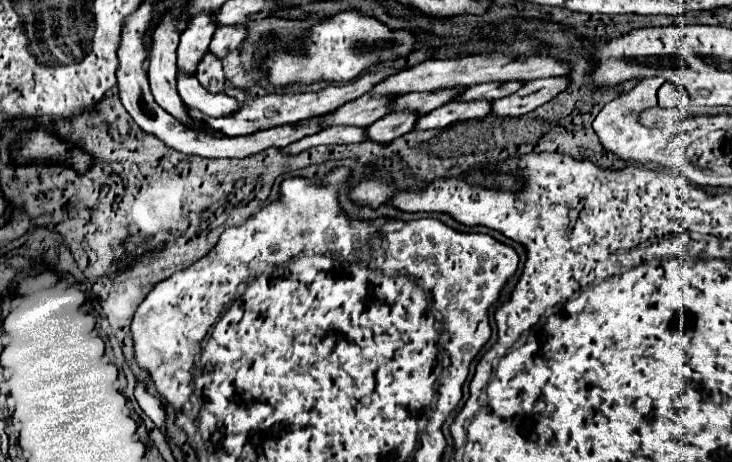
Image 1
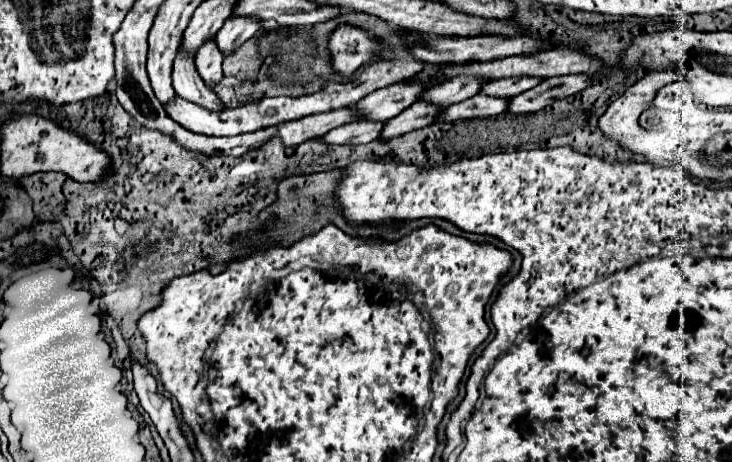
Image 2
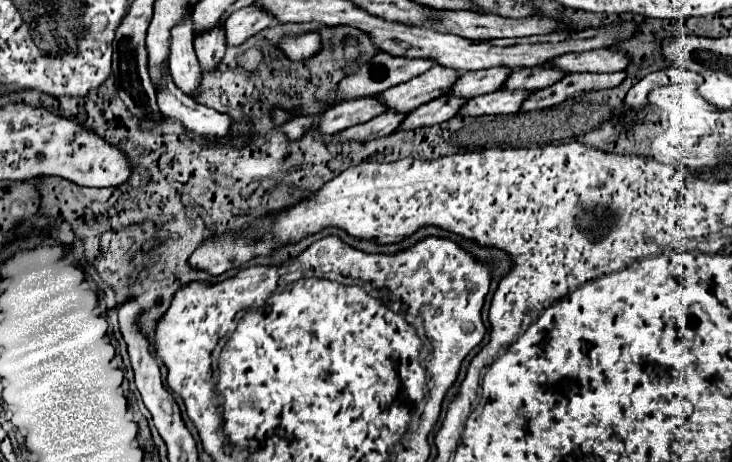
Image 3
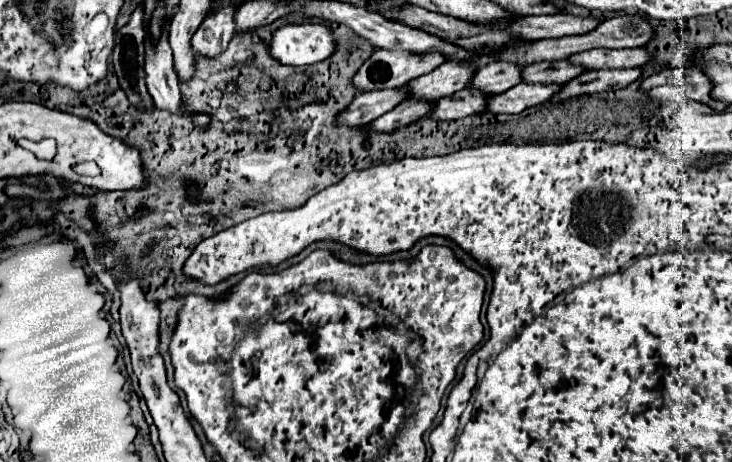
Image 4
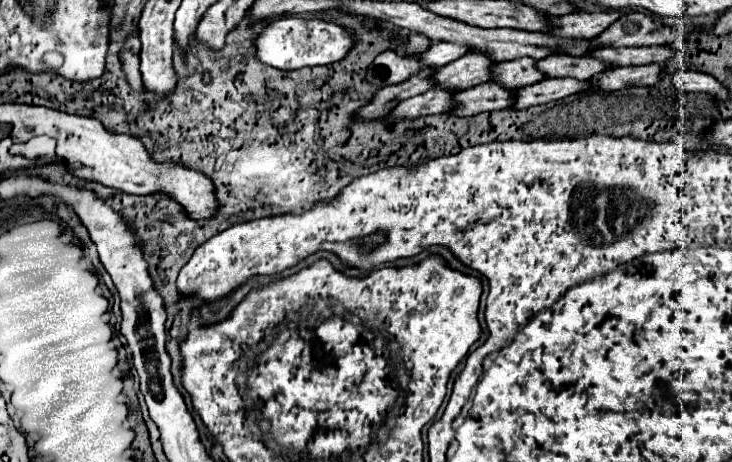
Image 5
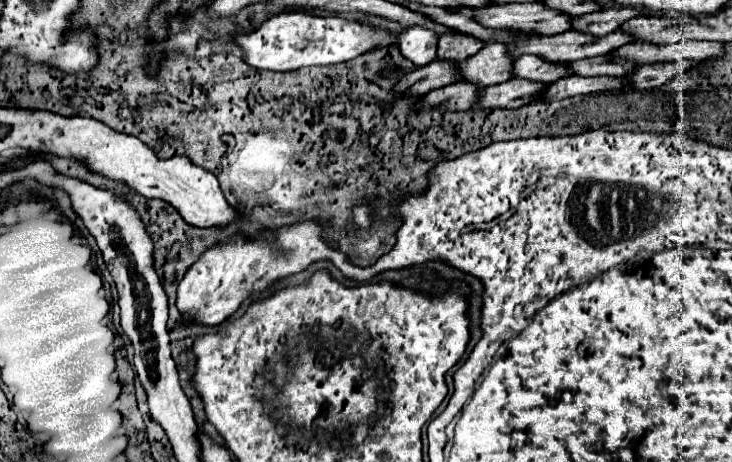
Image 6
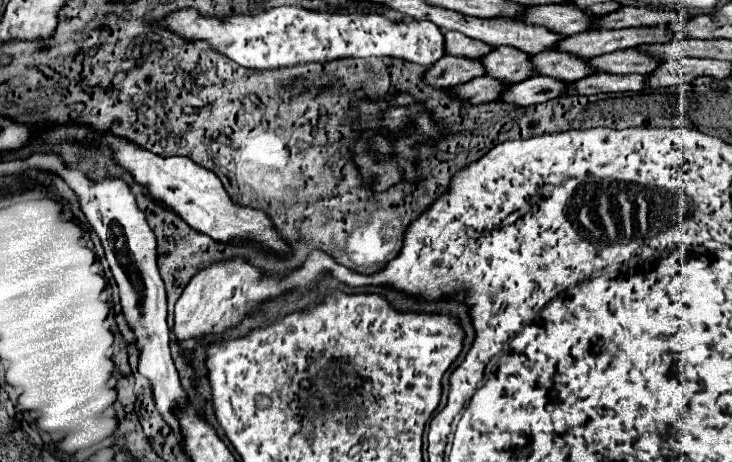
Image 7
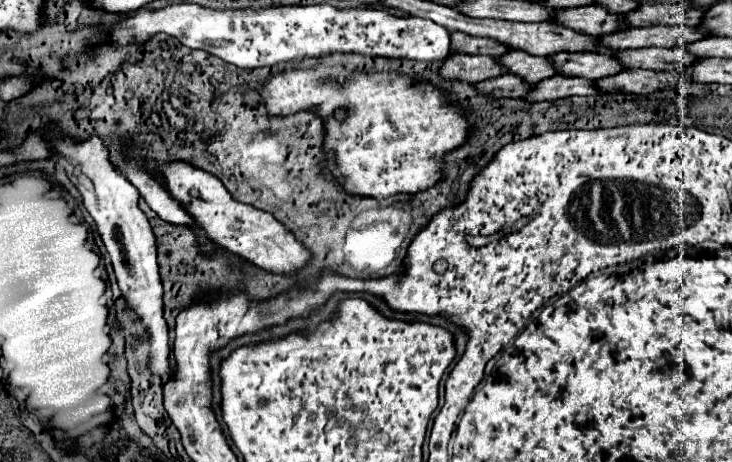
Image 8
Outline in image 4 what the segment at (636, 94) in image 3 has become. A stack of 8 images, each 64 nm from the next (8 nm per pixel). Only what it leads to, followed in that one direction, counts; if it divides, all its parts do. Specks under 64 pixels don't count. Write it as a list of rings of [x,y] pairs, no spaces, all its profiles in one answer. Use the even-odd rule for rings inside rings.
[[[672,70],[652,74],[652,76],[648,76],[648,78],[642,82],[642,90],[650,90],[650,88],[660,86],[660,84],[670,84],[670,80],[672,80]]]

